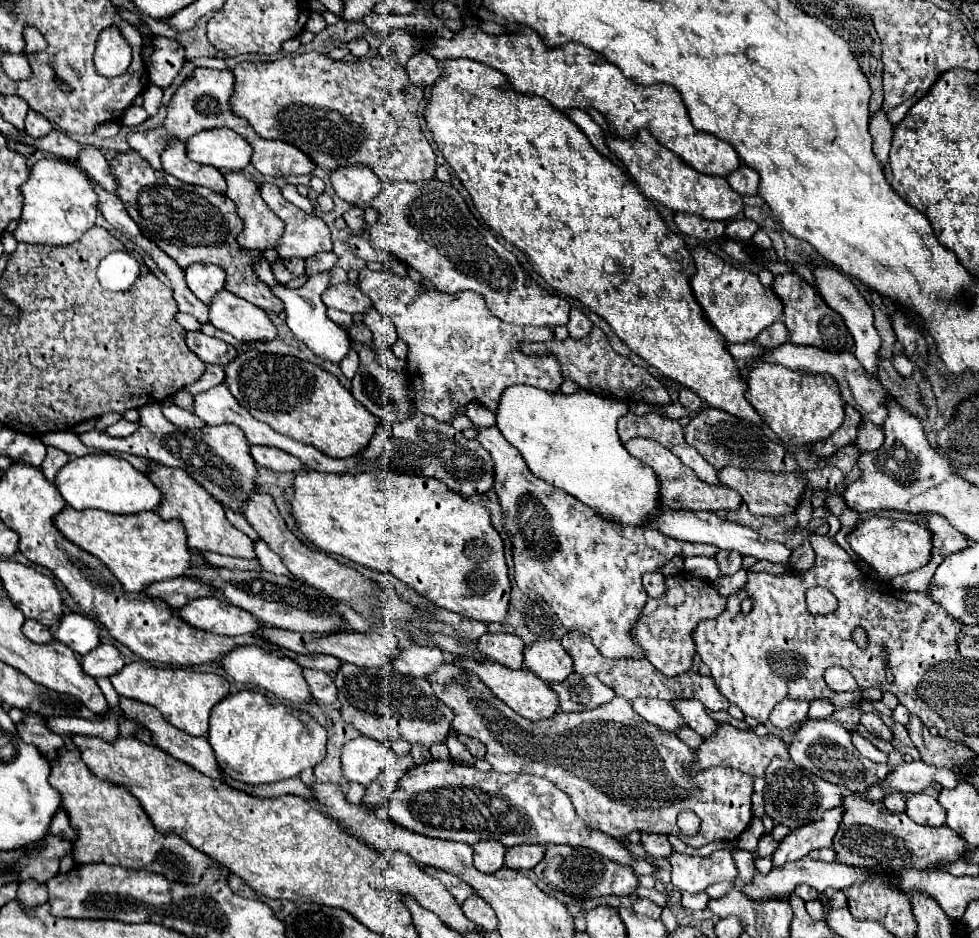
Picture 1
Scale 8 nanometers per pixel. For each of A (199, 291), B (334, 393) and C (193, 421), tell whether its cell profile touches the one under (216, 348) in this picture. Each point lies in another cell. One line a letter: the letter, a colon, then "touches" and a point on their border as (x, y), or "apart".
A: apart
B: touches (231, 360)
C: apart

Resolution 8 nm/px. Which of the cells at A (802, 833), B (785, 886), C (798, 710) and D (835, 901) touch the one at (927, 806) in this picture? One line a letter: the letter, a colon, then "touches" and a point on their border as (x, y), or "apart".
A: apart
B: apart
C: apart
D: apart

